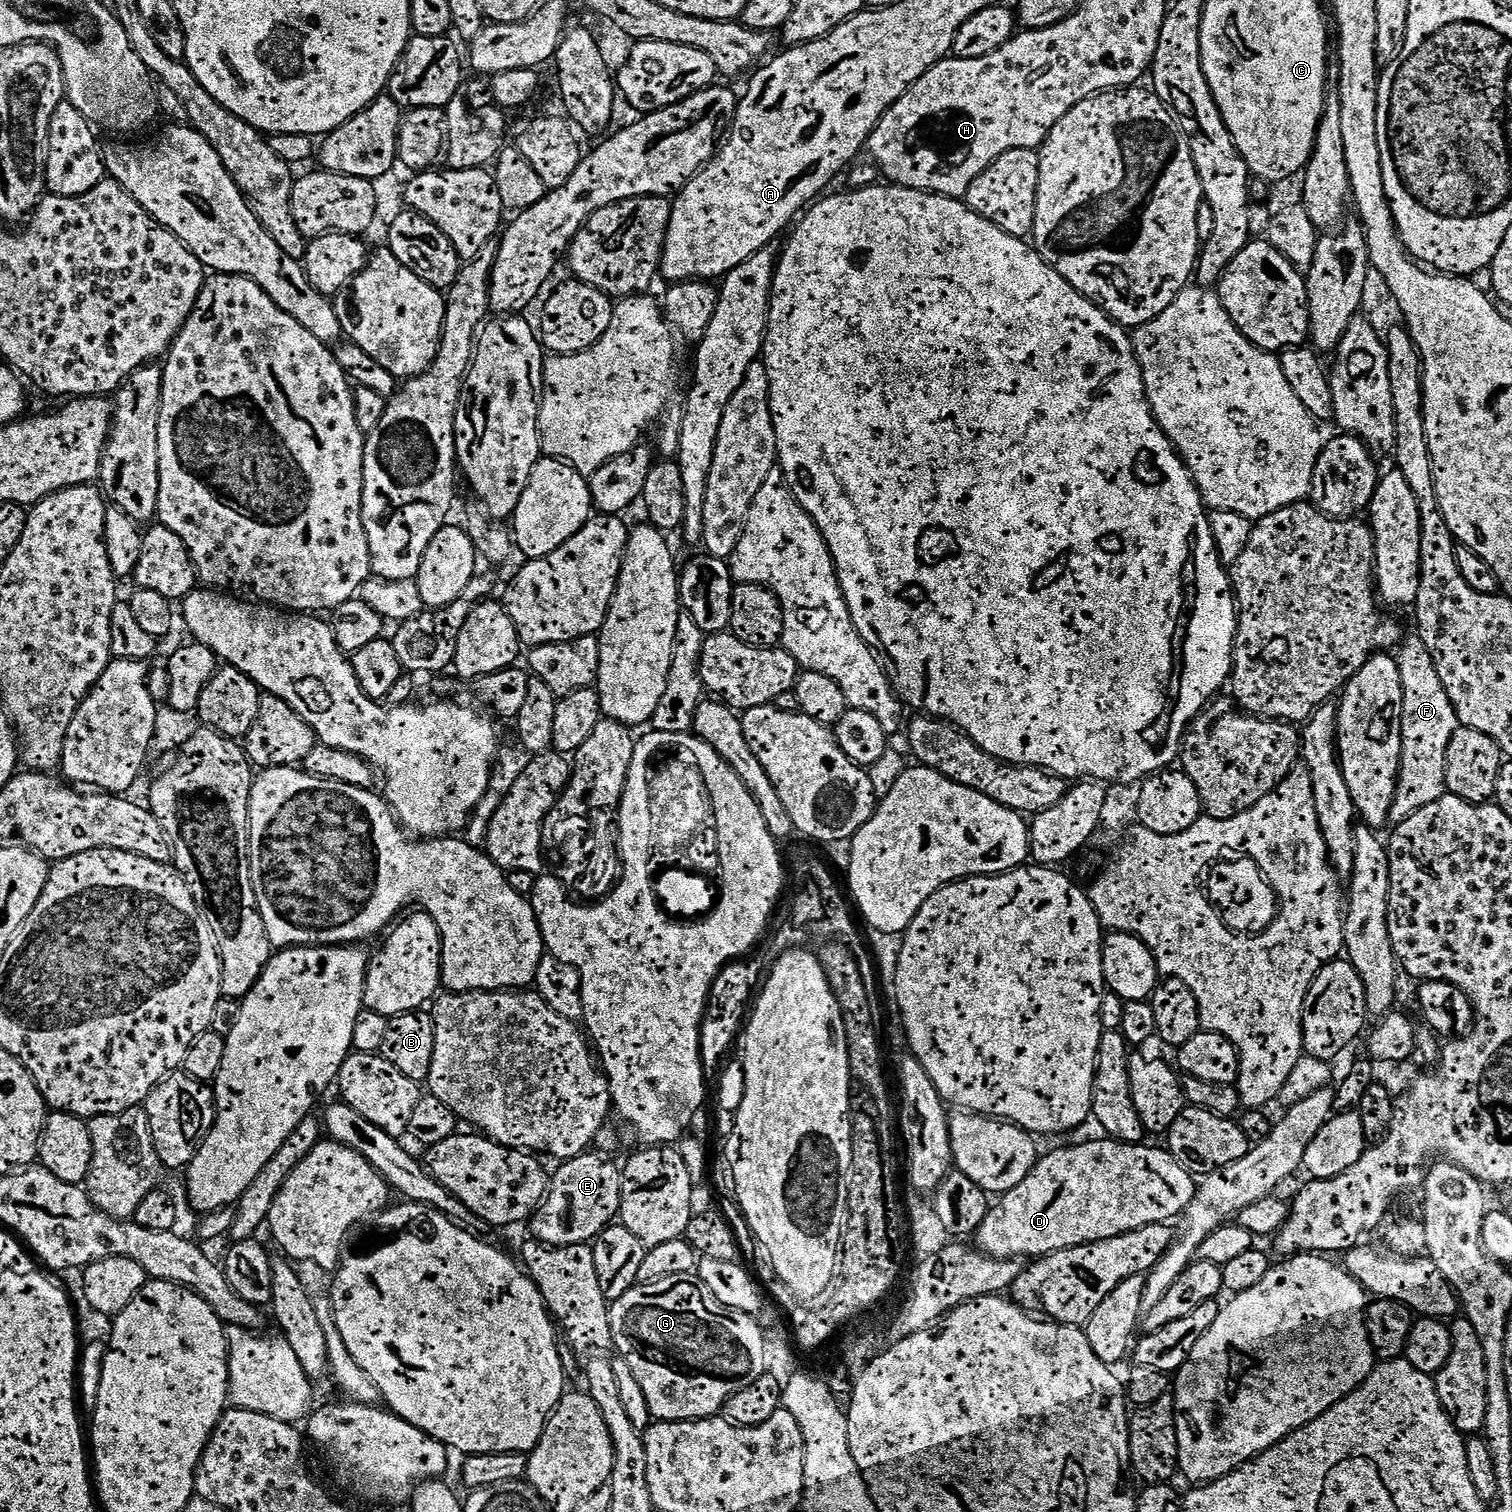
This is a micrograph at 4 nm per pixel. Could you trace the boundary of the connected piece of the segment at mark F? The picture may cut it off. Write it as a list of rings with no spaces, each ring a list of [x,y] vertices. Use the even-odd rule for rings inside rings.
[[[1412,634],[1412,637],[1407,640],[1408,637],[1399,645],[1395,653],[1398,674],[1402,674],[1402,758],[1394,802],[1388,815],[1393,825],[1400,824],[1418,810],[1422,810],[1422,806],[1430,806],[1430,802],[1438,802],[1438,798],[1445,796],[1446,750],[1450,746],[1450,738],[1454,738],[1458,727],[1450,694],[1446,694],[1446,686],[1442,686],[1442,678],[1438,678],[1434,658],[1430,658],[1430,650],[1426,650],[1426,642],[1422,642],[1416,634]]]

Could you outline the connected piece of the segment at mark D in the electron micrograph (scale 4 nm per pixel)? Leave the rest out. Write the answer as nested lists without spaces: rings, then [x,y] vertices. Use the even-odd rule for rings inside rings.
[[[1088,1140],[1073,1148],[1056,1148],[1049,1156],[1041,1155],[1032,1173],[1014,1190],[1003,1193],[989,1207],[986,1222],[976,1232],[975,1247],[999,1260],[1020,1260],[1048,1256],[1079,1244],[1093,1244],[1126,1234],[1151,1224],[1166,1224],[1183,1217],[1198,1187],[1192,1173],[1185,1170],[1171,1152],[1148,1148],[1143,1144],[1122,1144],[1119,1140]]]

